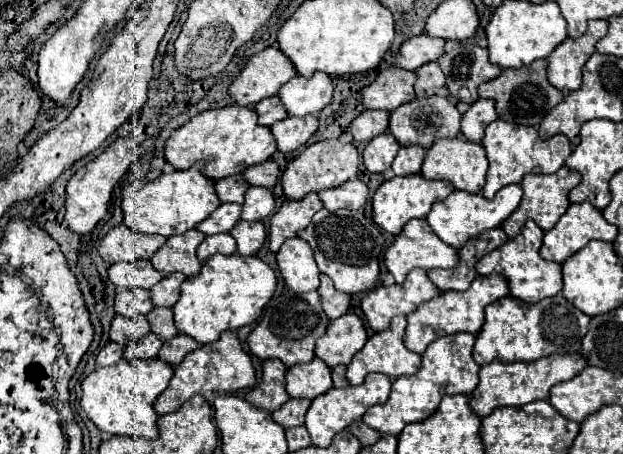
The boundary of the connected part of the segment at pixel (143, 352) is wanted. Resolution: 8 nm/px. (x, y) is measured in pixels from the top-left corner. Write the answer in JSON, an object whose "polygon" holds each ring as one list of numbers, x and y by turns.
{"polygon":[[148,333,142,339,126,345,126,359,152,359,158,355,162,347,162,337,158,337,156,333]]}

